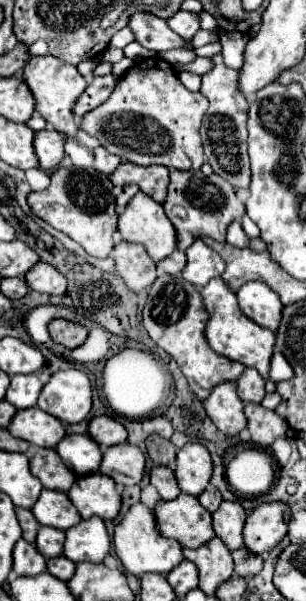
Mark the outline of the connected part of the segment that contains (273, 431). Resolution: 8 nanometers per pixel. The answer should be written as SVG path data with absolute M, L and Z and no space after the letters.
M245 403L245 417L247 429L251 433L251 443L259 447L269 447L277 437L285 435L289 429L285 417L281 417L273 409L265 409L263 405Z

